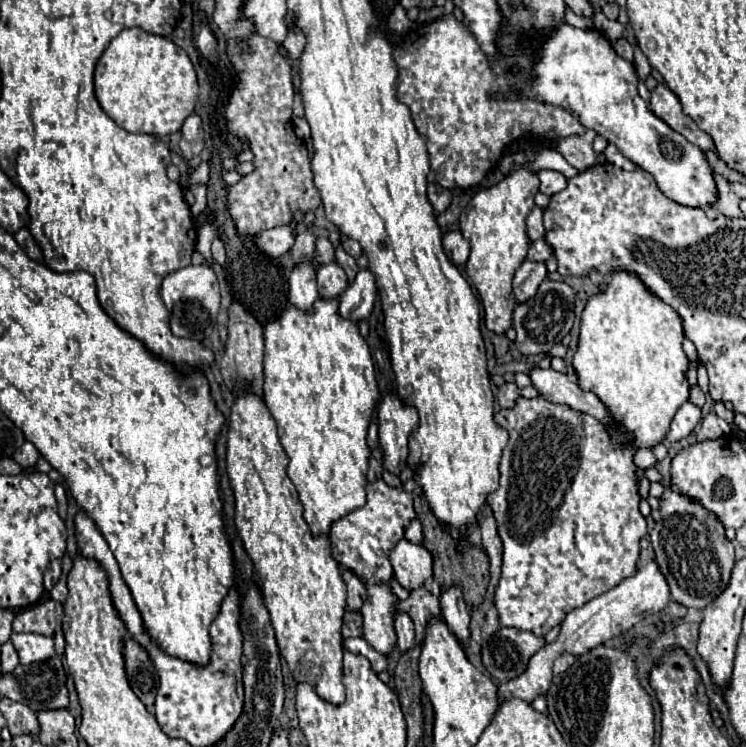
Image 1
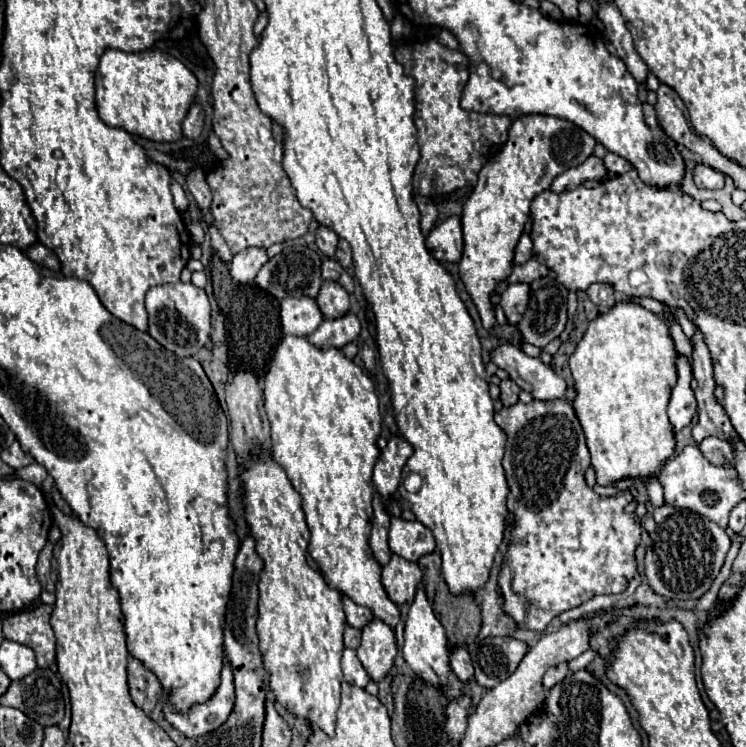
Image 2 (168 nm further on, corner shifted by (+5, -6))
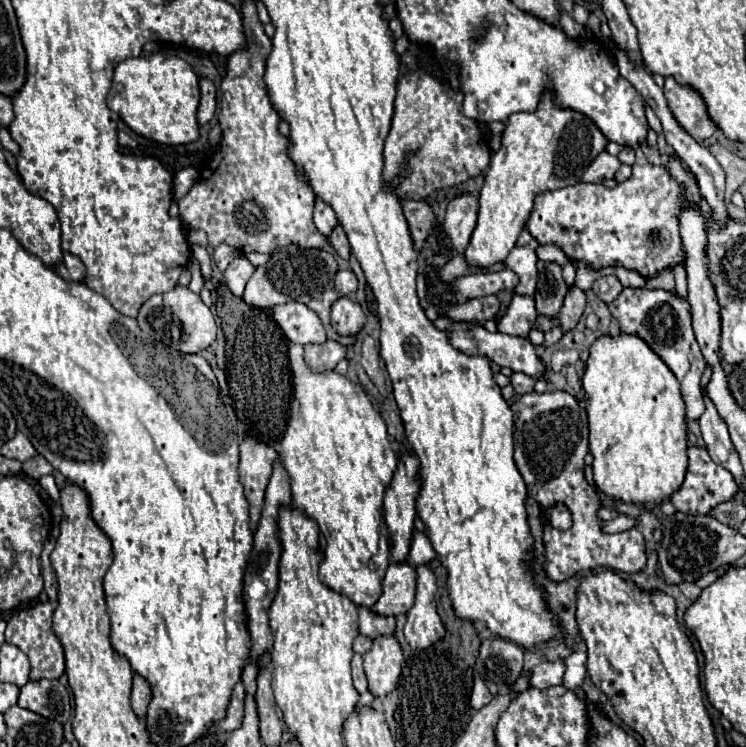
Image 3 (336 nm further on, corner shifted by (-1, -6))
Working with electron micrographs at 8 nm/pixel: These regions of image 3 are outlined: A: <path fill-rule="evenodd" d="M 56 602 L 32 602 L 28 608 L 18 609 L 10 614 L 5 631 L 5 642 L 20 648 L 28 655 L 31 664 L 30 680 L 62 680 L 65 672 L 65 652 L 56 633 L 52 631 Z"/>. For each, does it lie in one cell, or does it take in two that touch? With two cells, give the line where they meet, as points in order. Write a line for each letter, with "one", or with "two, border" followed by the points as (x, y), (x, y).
A: one

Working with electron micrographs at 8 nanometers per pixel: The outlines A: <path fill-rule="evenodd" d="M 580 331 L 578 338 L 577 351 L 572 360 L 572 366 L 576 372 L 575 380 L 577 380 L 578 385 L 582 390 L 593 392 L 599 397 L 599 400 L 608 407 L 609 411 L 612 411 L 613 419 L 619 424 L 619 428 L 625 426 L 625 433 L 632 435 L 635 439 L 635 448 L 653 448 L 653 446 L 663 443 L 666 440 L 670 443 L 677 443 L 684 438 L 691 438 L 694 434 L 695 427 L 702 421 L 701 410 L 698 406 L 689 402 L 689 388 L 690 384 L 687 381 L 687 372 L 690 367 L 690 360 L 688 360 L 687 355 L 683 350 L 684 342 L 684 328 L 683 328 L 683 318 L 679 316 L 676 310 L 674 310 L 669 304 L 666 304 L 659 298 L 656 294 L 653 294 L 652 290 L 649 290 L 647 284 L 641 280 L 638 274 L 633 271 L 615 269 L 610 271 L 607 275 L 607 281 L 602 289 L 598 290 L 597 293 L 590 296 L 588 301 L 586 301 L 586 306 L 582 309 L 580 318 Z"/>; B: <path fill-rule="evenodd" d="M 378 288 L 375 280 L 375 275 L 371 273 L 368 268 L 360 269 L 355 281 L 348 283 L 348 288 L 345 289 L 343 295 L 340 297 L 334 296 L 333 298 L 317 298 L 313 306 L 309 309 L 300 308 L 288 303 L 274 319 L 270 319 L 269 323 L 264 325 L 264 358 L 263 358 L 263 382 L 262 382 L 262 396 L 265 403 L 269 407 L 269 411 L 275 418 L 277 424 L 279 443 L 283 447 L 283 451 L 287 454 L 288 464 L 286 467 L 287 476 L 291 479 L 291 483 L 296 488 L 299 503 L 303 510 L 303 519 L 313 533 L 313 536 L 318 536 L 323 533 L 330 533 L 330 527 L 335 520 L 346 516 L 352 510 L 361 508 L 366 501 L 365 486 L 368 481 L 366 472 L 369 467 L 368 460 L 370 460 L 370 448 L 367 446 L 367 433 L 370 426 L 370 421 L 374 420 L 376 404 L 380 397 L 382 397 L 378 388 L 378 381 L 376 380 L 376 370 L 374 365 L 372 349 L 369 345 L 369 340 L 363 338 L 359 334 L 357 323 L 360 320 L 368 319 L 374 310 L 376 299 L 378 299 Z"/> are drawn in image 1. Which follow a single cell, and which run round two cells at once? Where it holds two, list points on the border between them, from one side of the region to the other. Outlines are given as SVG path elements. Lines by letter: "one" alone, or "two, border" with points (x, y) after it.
A: two, border (687, 401), (674, 413), (664, 439)
B: two, border (340, 297), (339, 312), (344, 317), (358, 322)

